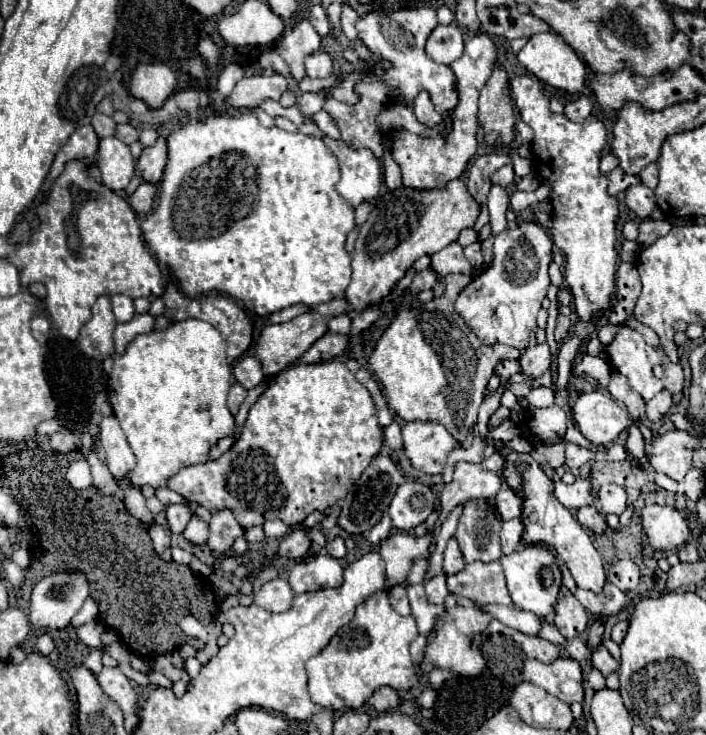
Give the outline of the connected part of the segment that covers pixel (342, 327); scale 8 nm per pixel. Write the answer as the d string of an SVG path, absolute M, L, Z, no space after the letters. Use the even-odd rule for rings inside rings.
M346 314L332 316L328 320L328 330L338 332L338 334L348 334L350 332L350 316L346 316Z

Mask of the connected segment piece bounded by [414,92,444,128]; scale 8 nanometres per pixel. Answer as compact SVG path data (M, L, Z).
M420 92L420 94L416 96L416 100L414 100L414 114L416 114L418 122L424 124L426 128L434 128L434 126L438 126L438 124L444 120L444 118L434 110L434 106L432 106L432 102L430 102L430 98L428 98L426 92Z

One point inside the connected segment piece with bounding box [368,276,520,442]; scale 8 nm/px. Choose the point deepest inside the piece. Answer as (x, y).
(438, 371)

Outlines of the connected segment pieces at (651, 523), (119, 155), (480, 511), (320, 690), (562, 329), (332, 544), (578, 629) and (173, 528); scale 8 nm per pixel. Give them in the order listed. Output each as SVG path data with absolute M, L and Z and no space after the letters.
M646 504L640 518L654 550L674 550L690 538L686 518L670 504Z
M116 136L100 140L98 166L102 172L102 182L114 192L122 192L134 176L134 158L130 148Z
M472 498L462 504L464 512L458 522L456 540L466 562L490 562L502 556L500 528L504 520L490 504L490 500L492 498Z
M388 592L374 594L356 608L354 620L340 628L340 632L318 656L306 662L308 692L312 702L330 710L356 710L384 686L396 690L408 690L416 686L418 678L408 652L408 646L416 636L418 628L414 618L400 616L390 606Z
M558 314L558 318L556 318L556 330L554 330L554 336L556 336L556 342L558 342L558 344L568 338L570 326L572 326L572 320L570 320L568 316Z
M334 538L326 544L326 550L332 558L344 558L346 556L346 546L344 546L344 540L342 538Z
M562 596L554 604L554 626L566 640L572 640L586 630L588 614L574 596Z
M174 504L166 508L166 520L168 520L168 528L172 534L182 534L190 518L192 518L190 510L182 504Z

